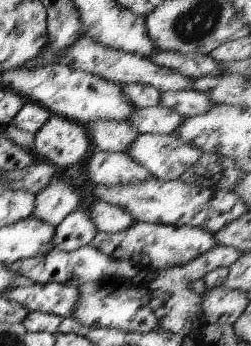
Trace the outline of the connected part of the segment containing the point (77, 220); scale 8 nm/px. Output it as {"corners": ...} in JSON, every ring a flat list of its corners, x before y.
{"corners":[[78,208,54,226,50,247,56,251,74,251,88,245,96,232,94,223,90,221,90,214]]}

